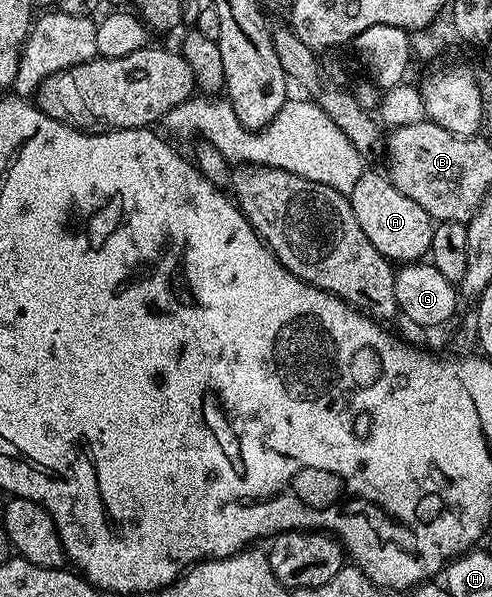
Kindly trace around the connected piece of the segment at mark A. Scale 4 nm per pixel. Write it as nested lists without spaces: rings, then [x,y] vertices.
[[[362,170],[359,181],[355,181],[355,189],[347,193],[351,209],[355,213],[355,221],[359,221],[359,229],[367,237],[371,245],[384,259],[397,265],[421,261],[429,254],[434,220],[423,209],[423,205],[415,205],[411,197],[399,193],[395,185],[384,174],[377,171]]]

